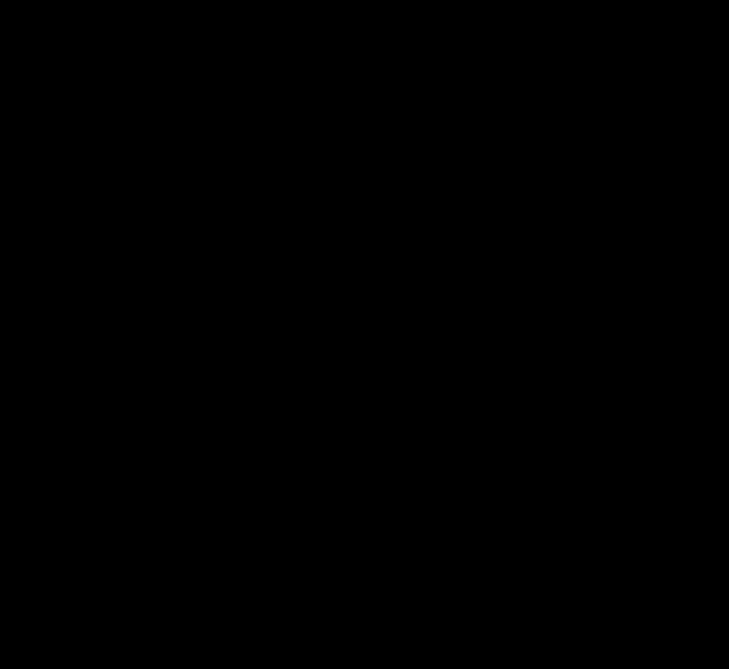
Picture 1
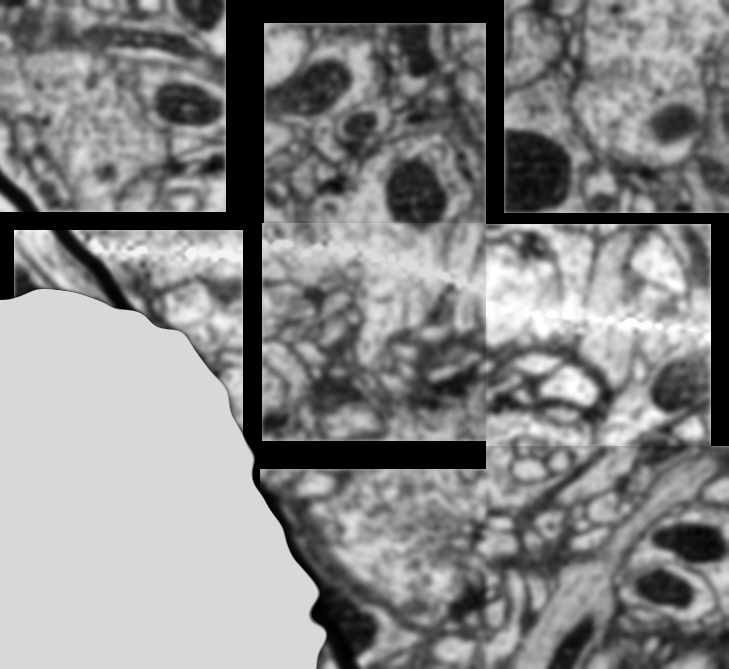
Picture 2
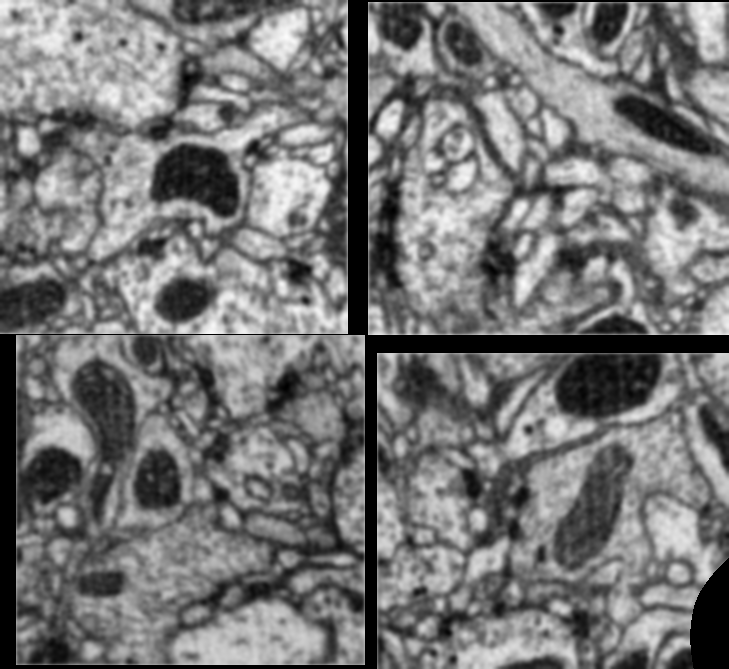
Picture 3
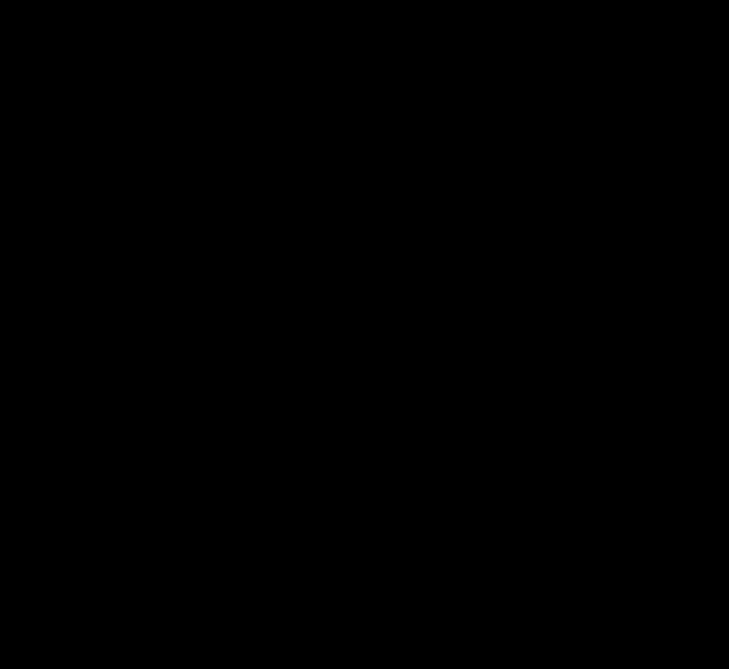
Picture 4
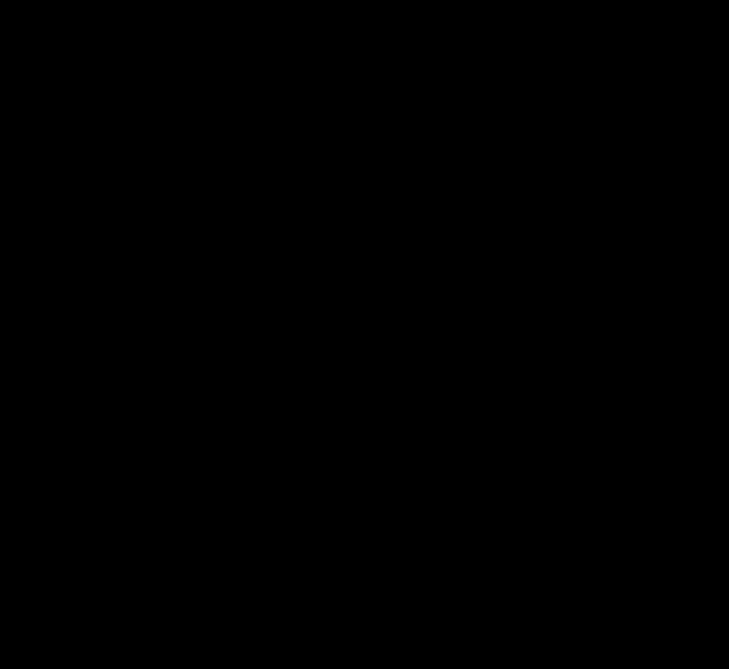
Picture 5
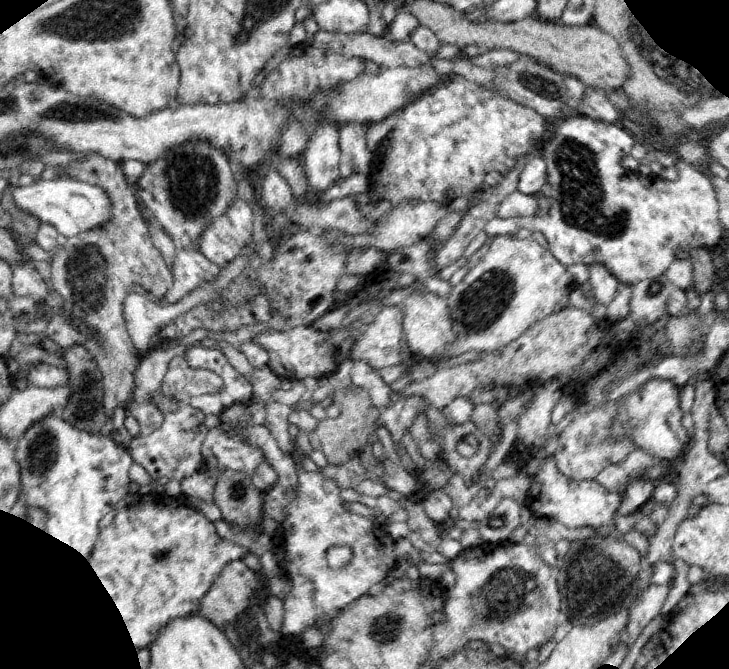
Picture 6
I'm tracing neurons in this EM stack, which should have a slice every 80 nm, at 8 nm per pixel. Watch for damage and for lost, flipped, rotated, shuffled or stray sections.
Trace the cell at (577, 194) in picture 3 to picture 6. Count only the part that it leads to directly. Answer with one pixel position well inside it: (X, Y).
(322, 158)

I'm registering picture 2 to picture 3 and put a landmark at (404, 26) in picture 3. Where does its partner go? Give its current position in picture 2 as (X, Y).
(671, 390)

